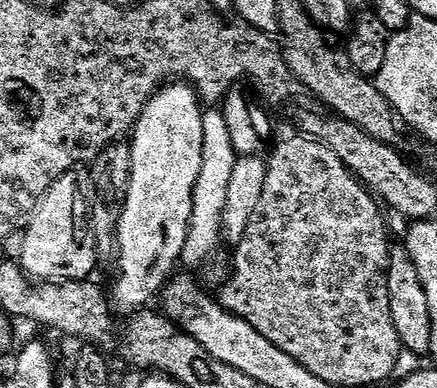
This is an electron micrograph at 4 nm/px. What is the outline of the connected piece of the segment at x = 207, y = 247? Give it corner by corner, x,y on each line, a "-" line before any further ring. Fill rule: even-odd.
208,110
204,112
204,157
202,168
198,174
196,189
192,195
192,217
186,234
183,263
204,264
222,244
220,215
224,213
226,204
226,186
230,186
230,174
234,174
234,166
238,157
230,146
230,132
226,130
226,118
223,111

